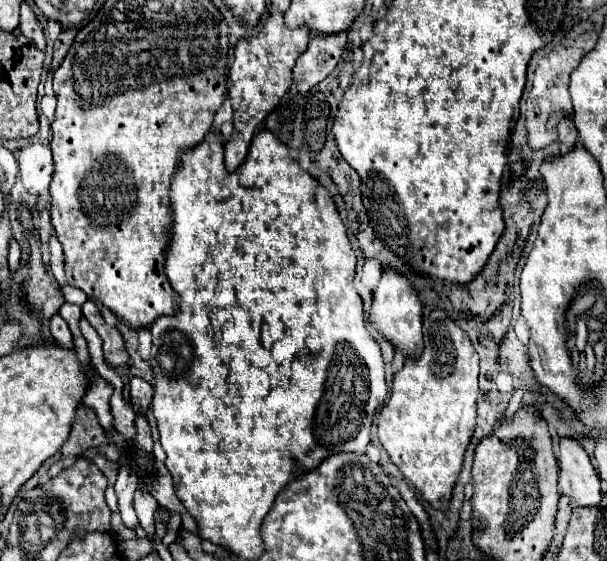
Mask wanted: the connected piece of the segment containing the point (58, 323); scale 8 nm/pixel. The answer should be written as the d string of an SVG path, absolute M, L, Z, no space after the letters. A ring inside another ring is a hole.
M54 315L50 319L50 331L52 331L52 337L56 339L56 343L60 343L60 347L74 349L74 345L68 345L68 343L72 343L72 333L68 329L68 323L60 315Z

